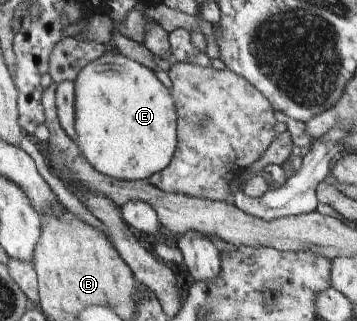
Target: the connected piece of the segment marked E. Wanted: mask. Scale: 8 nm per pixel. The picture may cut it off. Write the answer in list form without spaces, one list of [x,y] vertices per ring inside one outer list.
[[[105,53],[82,68],[74,80],[74,130],[76,146],[90,162],[94,170],[122,181],[144,181],[152,174],[166,169],[177,151],[176,140],[177,106],[168,88],[156,78],[150,68],[146,68],[125,53]]]

